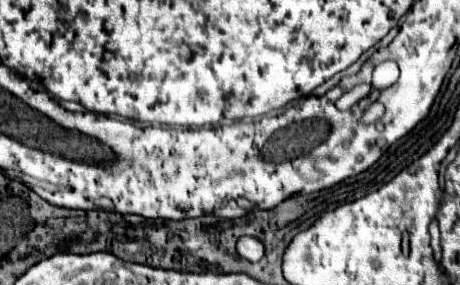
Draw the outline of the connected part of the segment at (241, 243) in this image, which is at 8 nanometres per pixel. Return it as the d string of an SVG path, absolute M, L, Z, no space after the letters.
M241 236L237 240L237 252L241 258L245 258L249 262L259 262L263 258L263 244L257 238Z

